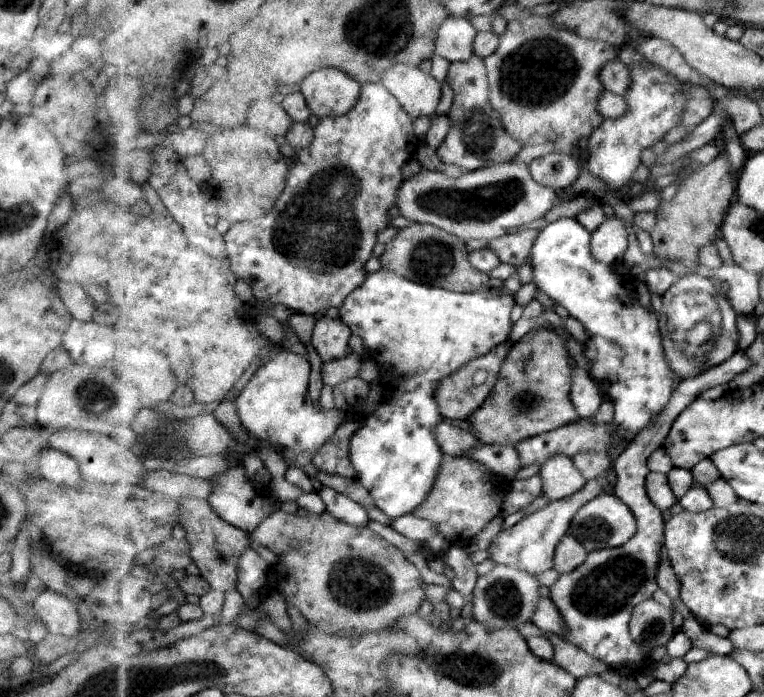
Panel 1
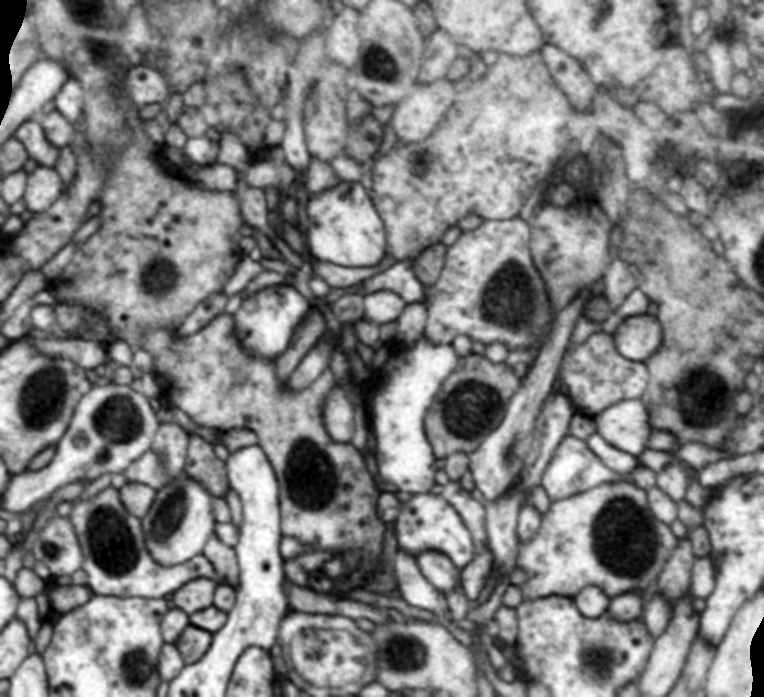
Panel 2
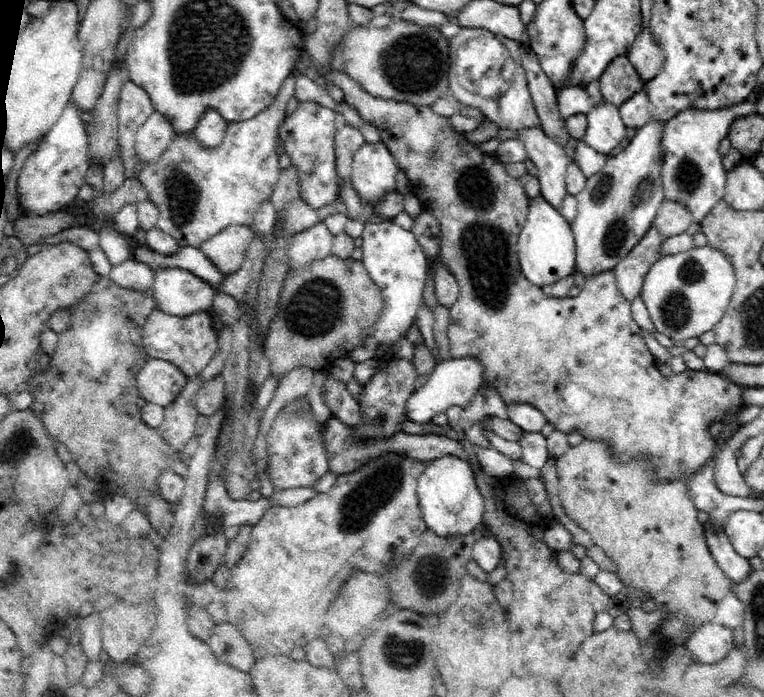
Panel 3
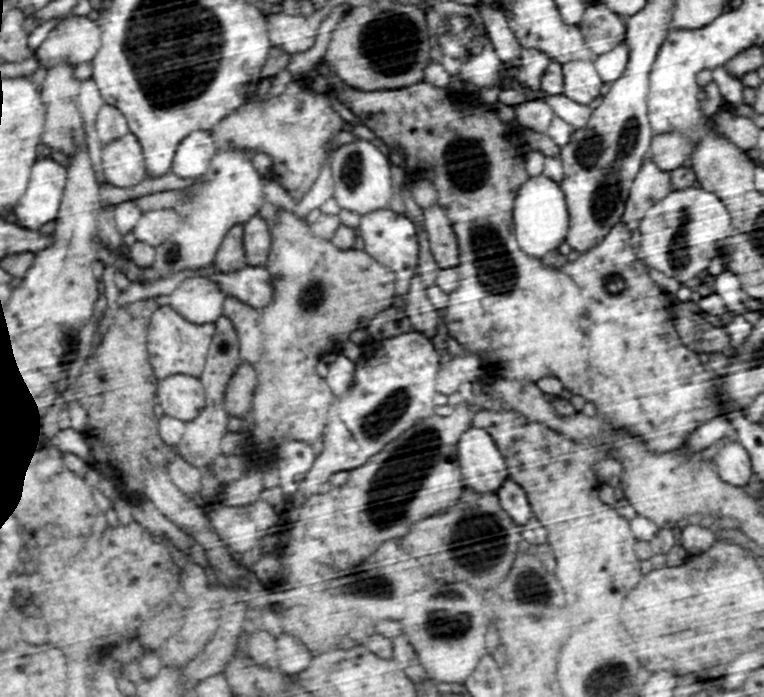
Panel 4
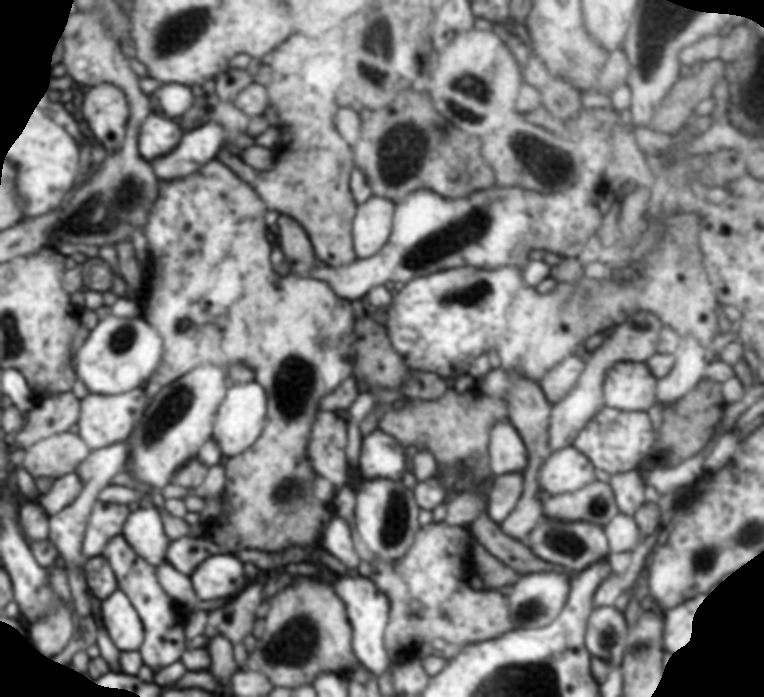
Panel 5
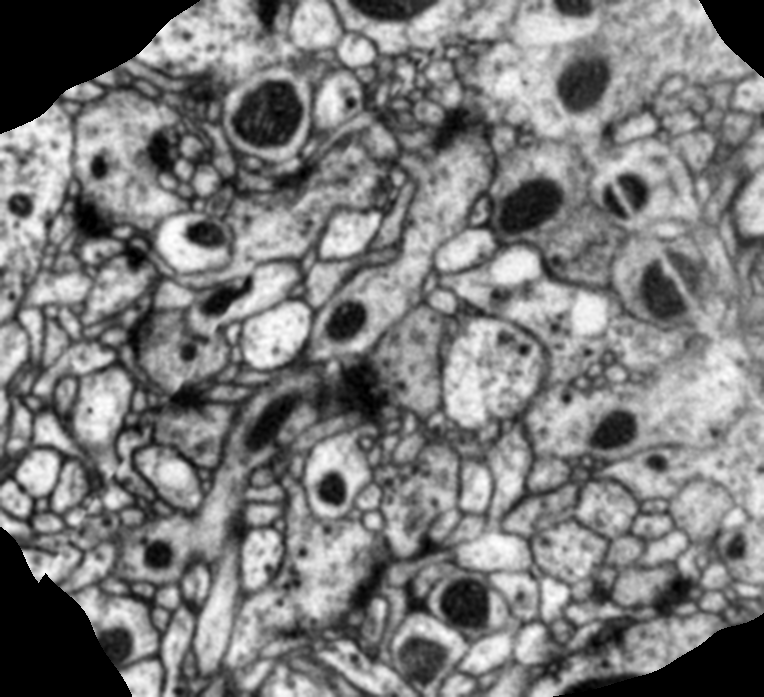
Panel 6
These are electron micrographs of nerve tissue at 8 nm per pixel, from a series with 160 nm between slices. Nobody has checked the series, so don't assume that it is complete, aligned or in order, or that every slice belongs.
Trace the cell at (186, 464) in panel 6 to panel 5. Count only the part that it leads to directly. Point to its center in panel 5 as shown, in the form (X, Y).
(220, 576)

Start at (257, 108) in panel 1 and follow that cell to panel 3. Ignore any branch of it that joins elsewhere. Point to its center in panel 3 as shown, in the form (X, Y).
(180, 417)

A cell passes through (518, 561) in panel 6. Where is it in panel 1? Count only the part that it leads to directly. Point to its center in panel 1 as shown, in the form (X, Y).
(421, 94)

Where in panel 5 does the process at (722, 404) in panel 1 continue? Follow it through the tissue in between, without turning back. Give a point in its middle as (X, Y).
(164, 641)

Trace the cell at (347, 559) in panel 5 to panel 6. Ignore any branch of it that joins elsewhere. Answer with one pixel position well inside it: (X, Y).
(261, 550)

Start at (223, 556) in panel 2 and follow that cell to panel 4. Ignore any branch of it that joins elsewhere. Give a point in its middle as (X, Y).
(508, 47)

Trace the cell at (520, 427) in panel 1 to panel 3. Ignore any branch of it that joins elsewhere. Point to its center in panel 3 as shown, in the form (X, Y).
(582, 359)

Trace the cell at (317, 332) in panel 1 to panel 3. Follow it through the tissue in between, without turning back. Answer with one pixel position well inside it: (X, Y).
(455, 382)

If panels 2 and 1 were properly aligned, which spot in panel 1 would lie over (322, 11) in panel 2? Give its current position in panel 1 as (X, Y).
(60, 467)

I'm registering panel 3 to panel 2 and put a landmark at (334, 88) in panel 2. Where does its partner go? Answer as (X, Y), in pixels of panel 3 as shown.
(456, 630)

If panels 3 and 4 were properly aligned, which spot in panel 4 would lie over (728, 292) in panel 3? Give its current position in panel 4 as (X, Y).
(728, 223)

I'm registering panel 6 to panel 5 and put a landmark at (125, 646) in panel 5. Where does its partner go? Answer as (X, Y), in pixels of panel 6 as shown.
(29, 485)

